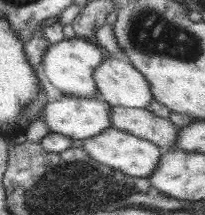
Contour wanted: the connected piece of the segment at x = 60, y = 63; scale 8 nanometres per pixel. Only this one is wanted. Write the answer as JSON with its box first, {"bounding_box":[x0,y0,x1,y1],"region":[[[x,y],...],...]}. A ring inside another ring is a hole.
{"bounding_box":[43,36,108,98],"region":[[[75,36],[73,38],[66,38],[57,44],[51,44],[43,57],[43,66],[52,84],[65,95],[98,98],[102,95],[96,74],[108,57],[108,51],[101,47],[94,39]]]}

